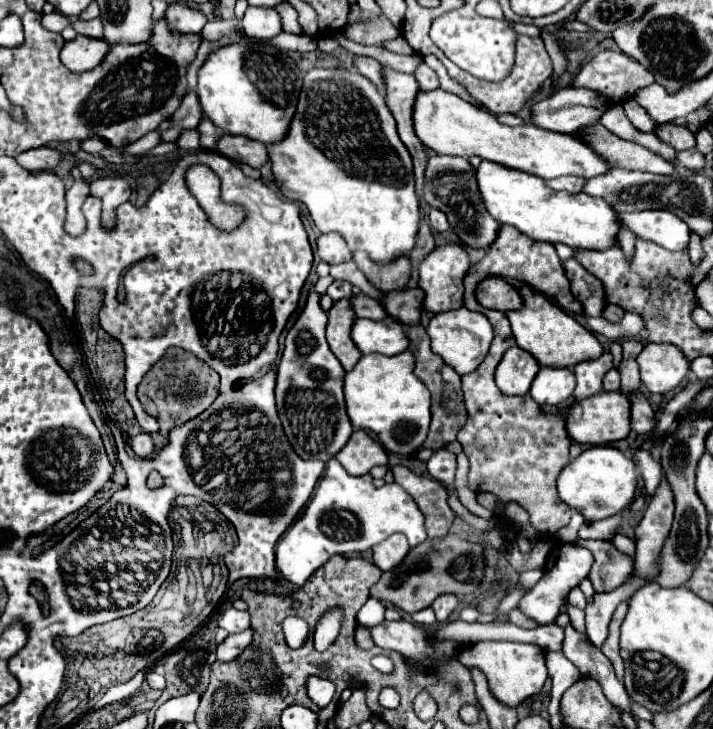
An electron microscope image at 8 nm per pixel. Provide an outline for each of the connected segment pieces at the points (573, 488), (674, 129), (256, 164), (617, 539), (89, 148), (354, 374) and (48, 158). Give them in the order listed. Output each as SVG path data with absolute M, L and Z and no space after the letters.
M590 446L578 458L570 460L558 474L558 496L572 510L580 512L588 522L604 520L634 500L636 494L636 464L624 452L612 446Z
M664 124L664 126L658 126L658 128L656 128L656 134L658 134L666 144L674 146L678 152L696 146L694 134L692 134L688 128L684 128L684 126Z
M224 134L218 142L218 152L240 160L252 168L262 168L270 156L268 156L268 146L262 142L254 142L246 136L232 136L232 134Z
M618 533L616 536L614 536L612 541L619 551L629 555L630 557L634 557L636 546L632 539L621 533Z
M87 138L80 141L80 147L82 150L89 153L99 153L107 147L107 143L99 138Z
M404 350L398 356L366 354L344 376L344 400L352 426L374 434L388 452L402 456L422 446L430 426L430 392L412 370L414 356Z
M42 146L42 148L34 148L30 152L24 152L16 158L16 162L30 170L30 172L40 172L40 170L52 170L54 166L58 166L62 160L62 152L50 146Z

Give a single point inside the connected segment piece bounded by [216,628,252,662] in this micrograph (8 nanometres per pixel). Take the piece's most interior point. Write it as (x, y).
(233, 645)

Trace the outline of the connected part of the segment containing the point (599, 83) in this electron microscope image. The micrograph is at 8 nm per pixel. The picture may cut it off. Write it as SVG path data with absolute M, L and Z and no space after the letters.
M604 50L596 54L588 64L582 66L574 80L574 86L598 90L612 102L624 102L628 90L644 88L654 82L654 76L638 66L630 56L614 50Z

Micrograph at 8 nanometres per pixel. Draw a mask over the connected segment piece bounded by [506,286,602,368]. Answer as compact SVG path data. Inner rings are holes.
M522 286L520 294L524 300L524 306L520 310L506 312L506 316L510 320L510 328L512 328L516 344L522 350L530 352L540 362L540 366L566 368L566 366L576 366L578 362L588 360L588 358L598 358L602 354L602 346L596 340L596 336L584 326L580 326L560 306L556 306L546 296L542 296L540 292L528 286Z

